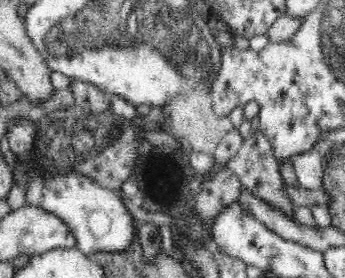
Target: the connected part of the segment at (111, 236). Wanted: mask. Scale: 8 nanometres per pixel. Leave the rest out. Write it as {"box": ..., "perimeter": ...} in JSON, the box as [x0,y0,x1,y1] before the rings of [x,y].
{"box":[25,167,137,255],"perimeter":[[[30,167],[30,171],[34,171],[34,175],[30,175],[30,183],[27,183],[25,171],[25,205],[30,203],[30,206],[42,207],[63,219],[75,233],[81,253],[94,255],[99,252],[117,253],[131,249],[137,233],[135,220],[117,190],[106,189],[79,171],[54,175],[50,179],[42,177],[34,167]]]}

